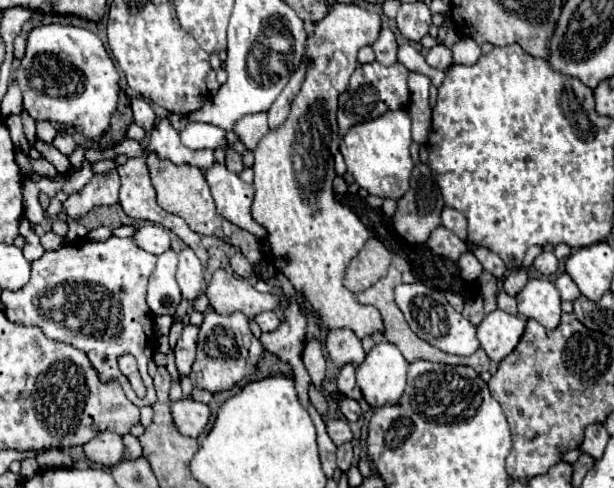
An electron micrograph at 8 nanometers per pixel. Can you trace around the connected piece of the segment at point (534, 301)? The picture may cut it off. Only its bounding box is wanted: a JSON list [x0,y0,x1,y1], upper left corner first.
[516,279,562,329]

